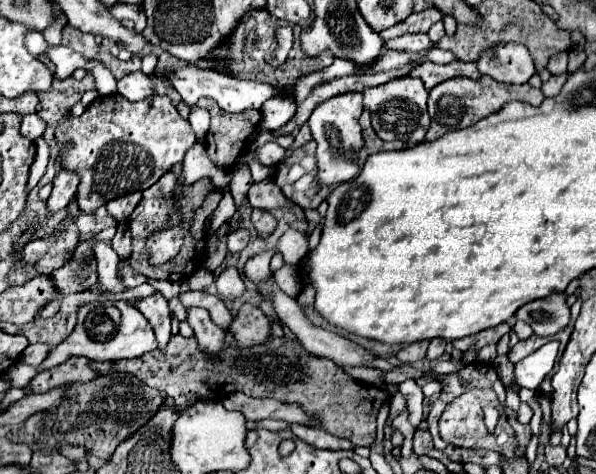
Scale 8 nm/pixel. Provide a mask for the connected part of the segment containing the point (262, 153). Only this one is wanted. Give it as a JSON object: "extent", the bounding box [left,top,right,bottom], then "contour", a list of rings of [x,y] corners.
{"extent":[257,142,285,166],"contour":[[[267,142],[257,150],[257,158],[261,160],[265,166],[275,166],[283,156],[285,156],[285,148],[281,148],[277,142]]]}

